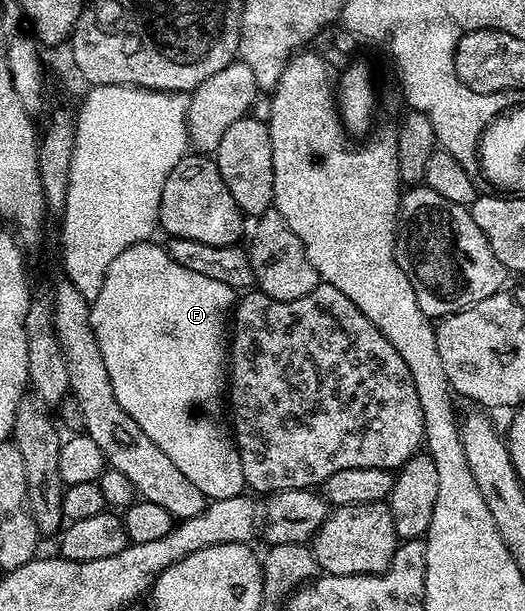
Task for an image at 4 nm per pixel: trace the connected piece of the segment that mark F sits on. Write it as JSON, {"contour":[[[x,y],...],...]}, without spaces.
{"contour":[[[157,241],[138,242],[132,248],[124,248],[112,265],[108,267],[108,276],[104,276],[104,288],[100,288],[100,296],[96,296],[90,302],[90,323],[96,336],[96,344],[100,344],[100,356],[104,356],[104,368],[108,368],[108,380],[112,380],[112,392],[116,392],[116,400],[120,400],[120,408],[144,428],[144,436],[200,488],[200,492],[206,495],[207,499],[227,498],[243,493],[247,489],[244,480],[244,468],[240,464],[238,447],[234,445],[232,430],[229,425],[222,423],[224,418],[224,395],[228,390],[228,323],[232,318],[232,311],[236,305],[236,292],[228,284],[220,284],[220,280],[212,280],[208,276],[200,276],[197,272],[191,272],[176,264],[172,256],[168,256],[165,245]]]}

